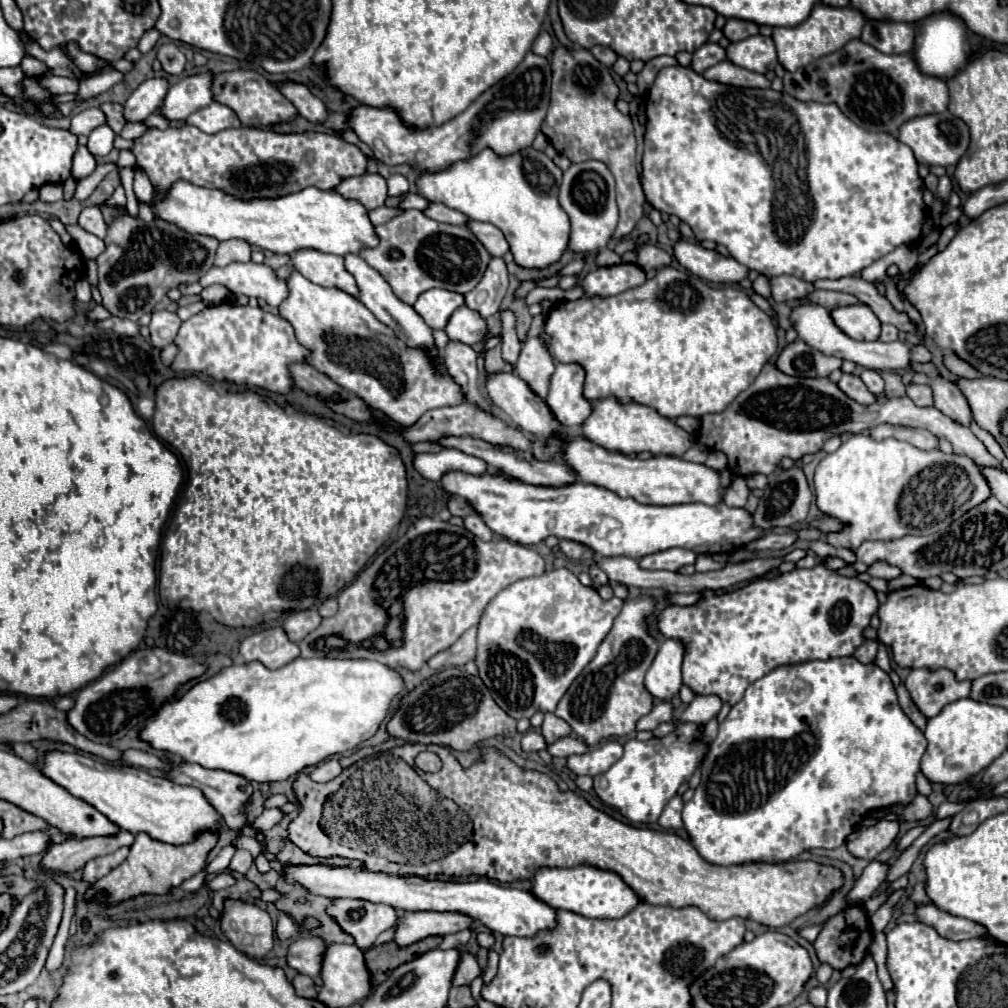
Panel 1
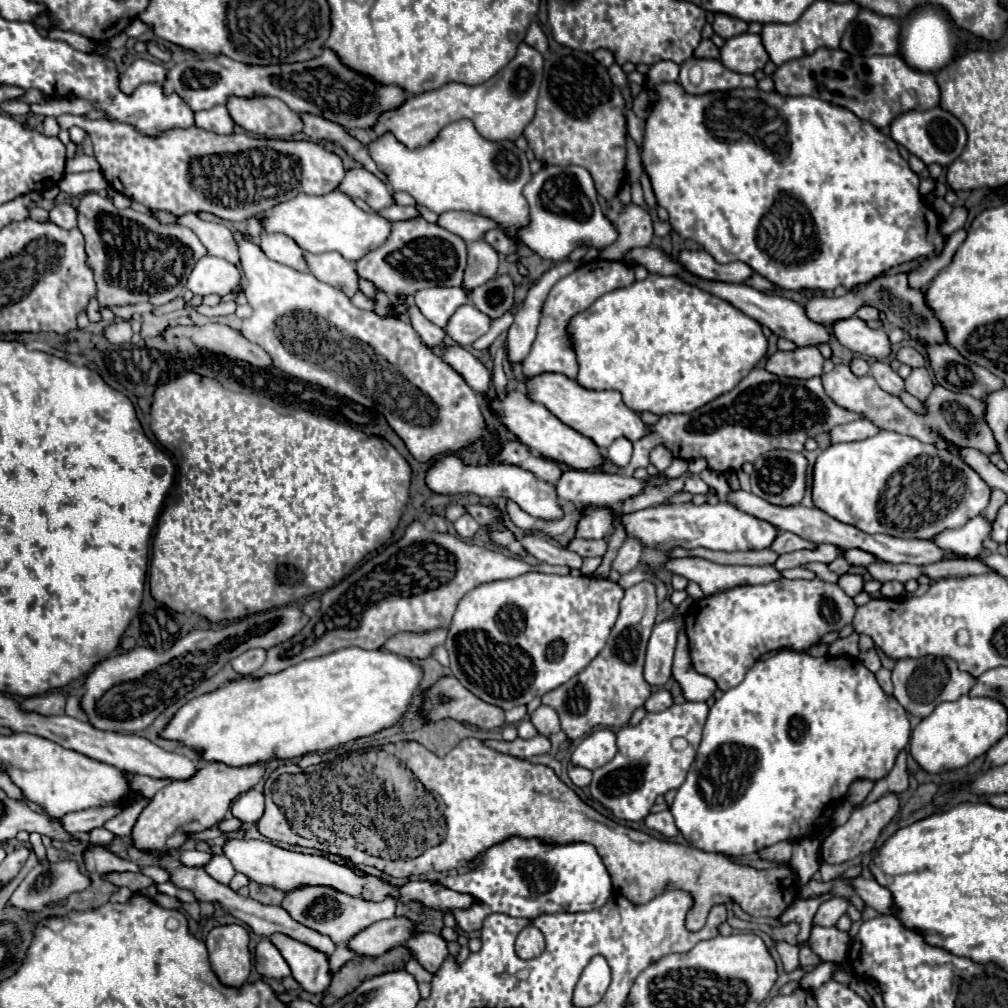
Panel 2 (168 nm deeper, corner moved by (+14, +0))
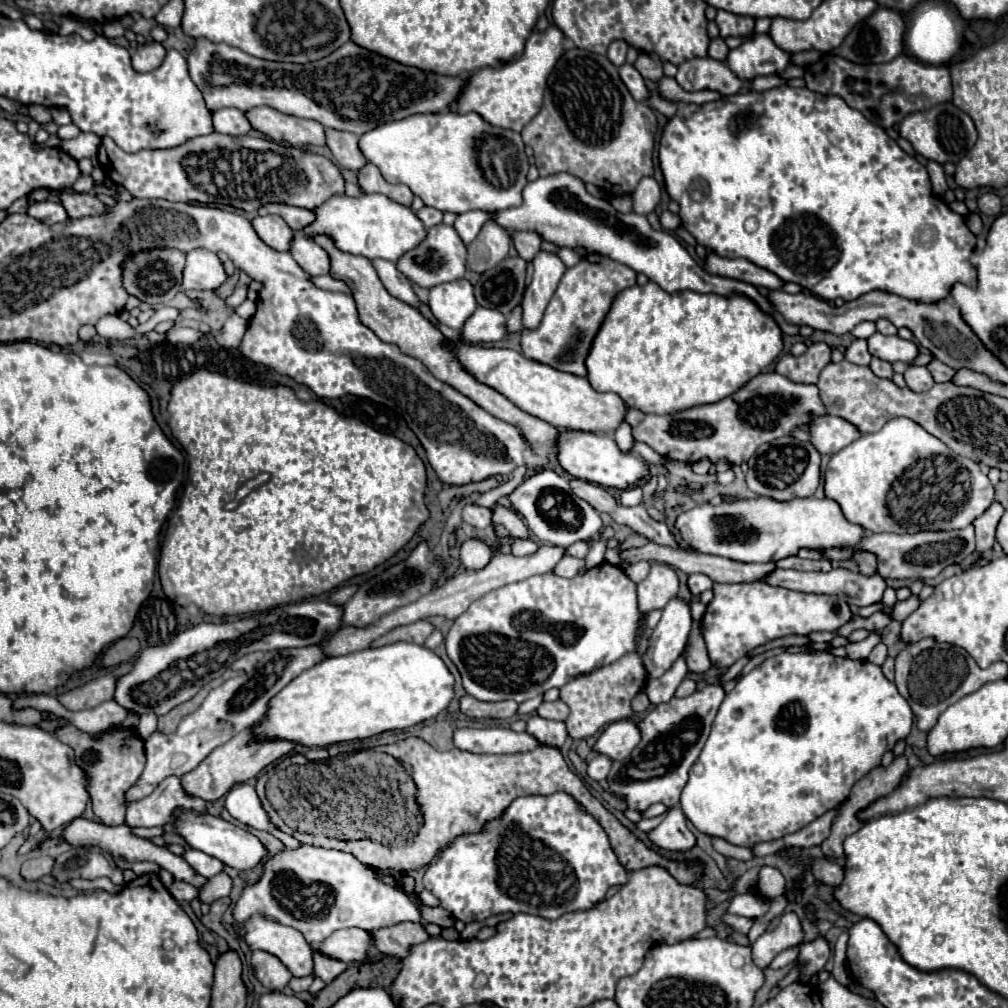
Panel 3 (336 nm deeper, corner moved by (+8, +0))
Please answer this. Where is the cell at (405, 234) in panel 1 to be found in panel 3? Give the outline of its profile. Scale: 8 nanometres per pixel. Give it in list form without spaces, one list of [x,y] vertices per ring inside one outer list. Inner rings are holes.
[[[438,224],[438,226],[430,228],[428,232],[430,232],[430,236],[426,236],[426,240],[418,248],[414,248],[414,252],[406,252],[406,256],[402,256],[402,260],[398,260],[398,270],[404,276],[408,276],[410,282],[414,282],[422,288],[432,288],[442,282],[464,278],[466,246],[460,240],[458,232],[446,224]]]

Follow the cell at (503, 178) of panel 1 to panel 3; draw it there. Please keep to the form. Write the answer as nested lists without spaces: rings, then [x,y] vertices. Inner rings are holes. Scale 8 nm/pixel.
[[[452,110],[436,114],[414,114],[404,120],[382,124],[360,136],[360,152],[372,164],[376,164],[386,180],[392,184],[406,184],[416,196],[424,200],[426,206],[438,208],[442,212],[468,212],[468,210],[506,210],[522,202],[522,188],[527,184],[526,174],[529,162],[524,154],[524,142],[518,132],[494,132],[494,128],[484,122],[476,112],[458,114]],[[502,133],[518,148],[519,172],[517,180],[510,188],[494,188],[486,184],[477,161],[477,142],[486,134]]]

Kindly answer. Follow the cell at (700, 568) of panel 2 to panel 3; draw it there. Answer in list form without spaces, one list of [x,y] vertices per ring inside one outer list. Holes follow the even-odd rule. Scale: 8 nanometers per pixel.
[[[834,568],[830,572],[798,572],[798,570],[774,570],[764,582],[772,586],[782,586],[788,590],[798,590],[798,592],[812,592],[812,594],[834,594],[842,598],[848,604],[854,606],[870,606],[878,604],[882,600],[882,594],[886,590],[886,580],[882,576],[862,576],[858,572],[846,570],[846,568]]]

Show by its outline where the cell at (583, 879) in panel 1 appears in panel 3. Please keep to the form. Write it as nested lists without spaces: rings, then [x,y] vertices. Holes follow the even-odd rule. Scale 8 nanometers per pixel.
[[[556,792],[550,796],[520,796],[512,800],[500,818],[486,822],[480,832],[458,836],[428,864],[422,884],[440,900],[442,908],[468,924],[500,912],[524,912],[556,920],[566,912],[592,908],[612,886],[620,886],[626,880],[628,870],[618,862],[600,824],[570,794]]]

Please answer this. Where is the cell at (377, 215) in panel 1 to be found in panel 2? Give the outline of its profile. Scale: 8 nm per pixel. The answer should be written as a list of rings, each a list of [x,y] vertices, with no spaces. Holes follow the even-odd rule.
[[[392,204],[392,206],[388,206],[388,208],[382,208],[378,214],[384,216],[386,220],[390,220],[390,222],[396,222],[396,220],[408,220],[408,218],[420,216],[418,210],[416,210],[414,206],[398,206],[398,204]]]

